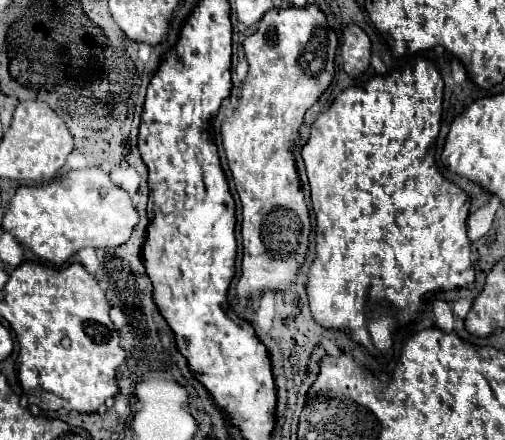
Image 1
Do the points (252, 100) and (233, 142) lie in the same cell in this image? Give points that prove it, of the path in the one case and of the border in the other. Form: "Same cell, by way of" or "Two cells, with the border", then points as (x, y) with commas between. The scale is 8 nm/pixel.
Same cell, by way of (238, 121)

